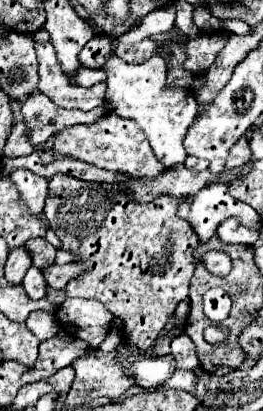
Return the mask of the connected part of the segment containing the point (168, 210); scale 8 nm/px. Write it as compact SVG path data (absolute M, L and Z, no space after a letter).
M54 175L48 181L48 189L52 195L48 195L44 215L50 221L52 231L60 237L62 249L76 253L76 257L86 263L86 273L72 279L64 289L46 287L46 297L56 305L64 303L68 297L102 301L112 315L124 317L124 341L138 345L138 349L144 351L156 341L176 305L188 299L188 285L196 267L192 251L198 245L198 239L190 223L176 215L176 209L184 203L184 199L166 195L152 203L140 205L128 199L128 193L124 191L126 187L120 183L80 181L68 175Z

